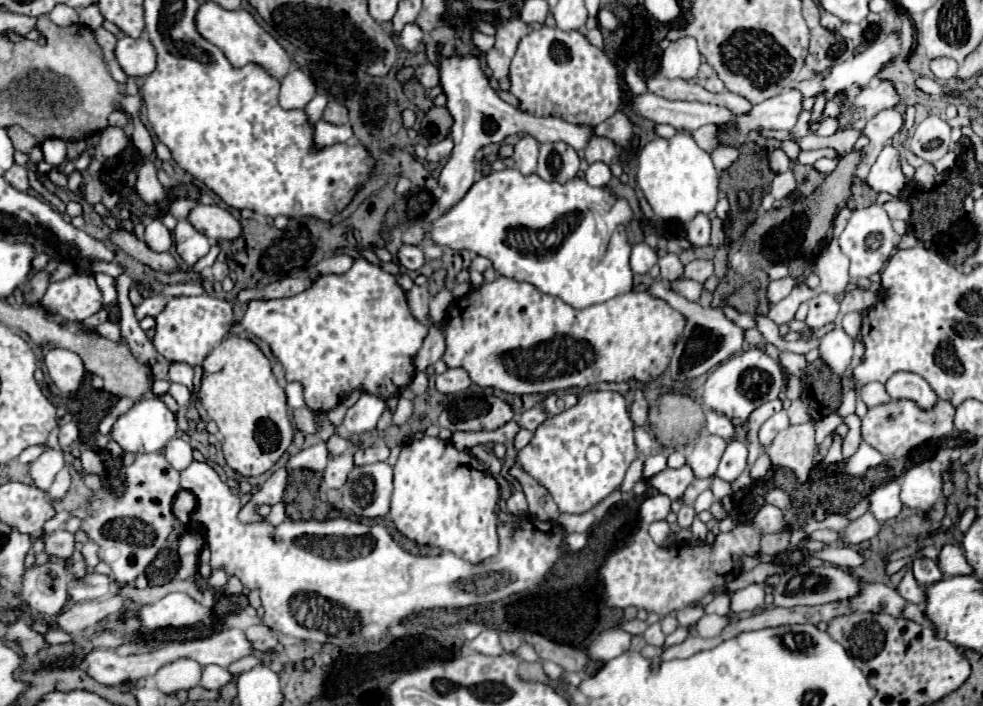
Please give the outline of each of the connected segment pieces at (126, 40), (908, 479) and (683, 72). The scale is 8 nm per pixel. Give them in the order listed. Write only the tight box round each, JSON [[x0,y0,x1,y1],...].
[[116,36,156,76],[900,464,942,510],[660,38,700,80]]

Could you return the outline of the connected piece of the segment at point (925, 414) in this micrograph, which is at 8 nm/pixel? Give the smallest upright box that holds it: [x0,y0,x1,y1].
[862,400,956,458]

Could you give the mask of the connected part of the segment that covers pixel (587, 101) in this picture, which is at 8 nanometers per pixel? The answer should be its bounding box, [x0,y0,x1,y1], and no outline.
[510,26,622,126]

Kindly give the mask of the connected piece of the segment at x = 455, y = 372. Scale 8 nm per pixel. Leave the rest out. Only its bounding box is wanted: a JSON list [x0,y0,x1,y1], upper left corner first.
[436,368,472,394]

